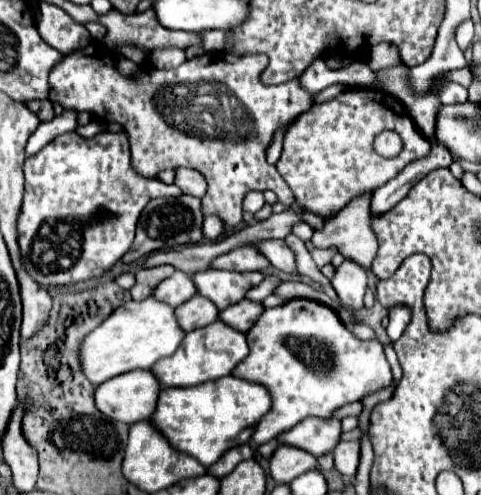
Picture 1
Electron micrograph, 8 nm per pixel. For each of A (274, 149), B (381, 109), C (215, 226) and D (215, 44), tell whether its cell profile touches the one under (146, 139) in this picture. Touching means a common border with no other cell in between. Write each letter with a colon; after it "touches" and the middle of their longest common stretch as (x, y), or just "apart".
A: touches (269, 144)
B: touches (295, 196)
C: touches (219, 219)
D: touches (215, 51)

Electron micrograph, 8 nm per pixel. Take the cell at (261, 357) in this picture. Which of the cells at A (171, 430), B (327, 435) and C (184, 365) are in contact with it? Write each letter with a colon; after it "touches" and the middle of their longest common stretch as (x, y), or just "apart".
A: touches (267, 393)
B: touches (301, 421)
C: touches (245, 356)

